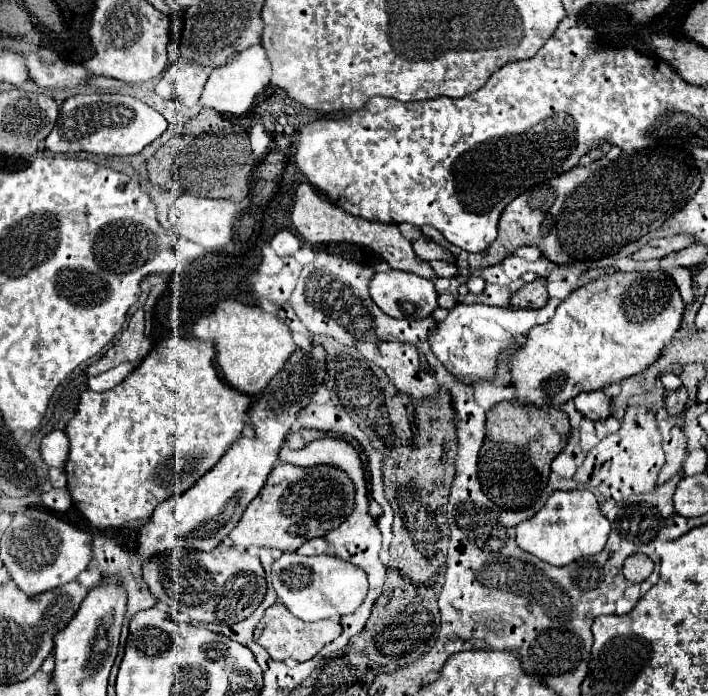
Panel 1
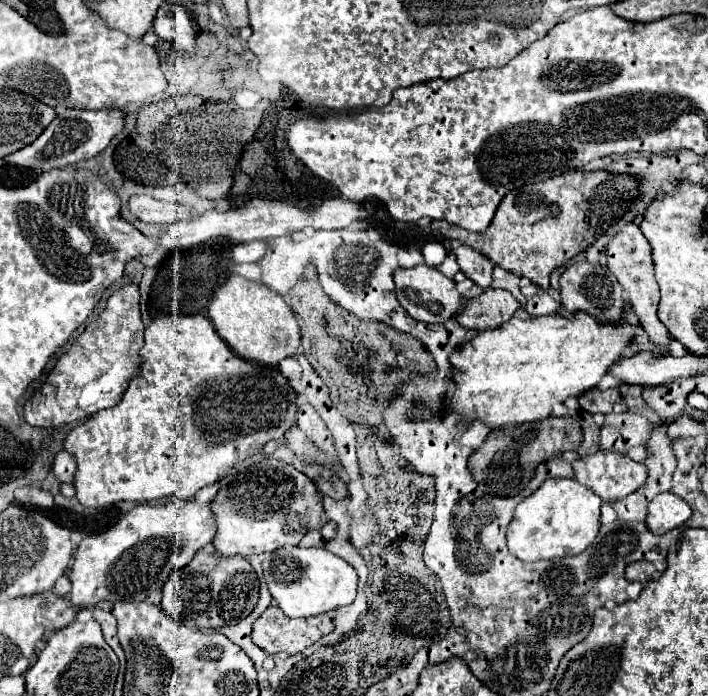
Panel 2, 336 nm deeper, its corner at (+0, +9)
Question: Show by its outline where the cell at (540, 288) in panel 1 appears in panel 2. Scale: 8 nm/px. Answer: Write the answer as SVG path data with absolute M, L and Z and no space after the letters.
M489 288L467 302L467 308L457 316L457 322L465 328L475 328L475 330L499 328L501 324L511 320L519 308L521 304L515 300L515 296L509 290Z

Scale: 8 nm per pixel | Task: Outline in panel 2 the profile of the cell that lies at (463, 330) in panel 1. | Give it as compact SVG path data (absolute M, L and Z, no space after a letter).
M577 262L571 264L559 280L561 286L561 306L569 312L587 312L591 316L595 316L597 320L603 322L613 322L619 320L625 308L625 298L623 298L623 288L621 284L615 280L615 276L611 276L611 272L601 266L601 264L589 264L589 262Z

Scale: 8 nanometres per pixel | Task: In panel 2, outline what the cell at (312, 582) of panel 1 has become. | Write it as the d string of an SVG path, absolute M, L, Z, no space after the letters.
M279 548L263 558L263 574L277 606L289 618L317 616L355 600L357 572L327 548Z

